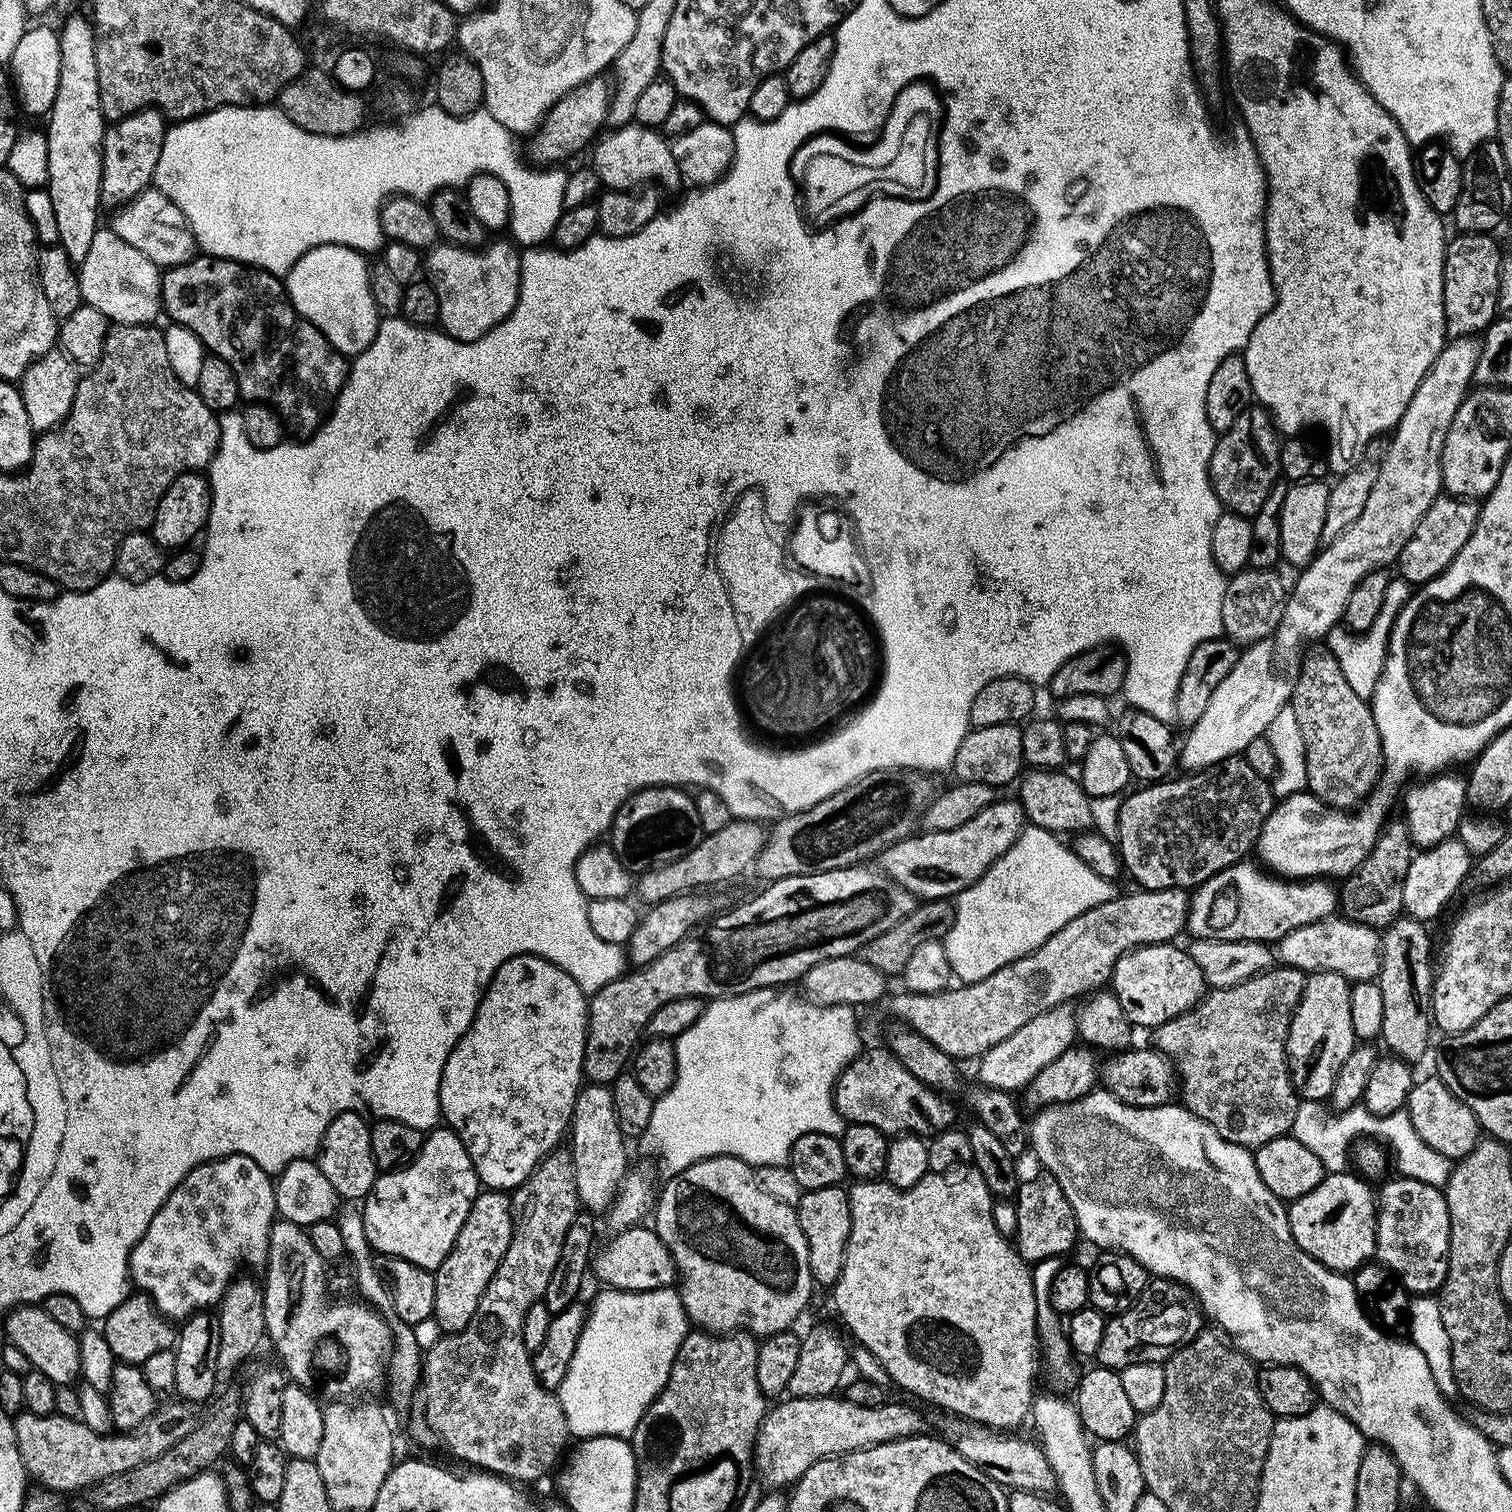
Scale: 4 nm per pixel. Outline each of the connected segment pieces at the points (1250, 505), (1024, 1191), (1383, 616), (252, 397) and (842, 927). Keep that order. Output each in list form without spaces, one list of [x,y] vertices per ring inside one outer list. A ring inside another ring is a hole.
[[[1250,406],[1238,414],[1238,422],[1230,430],[1219,433],[1214,454],[1210,458],[1208,478],[1212,489],[1218,494],[1221,505],[1229,512],[1249,518],[1262,510],[1266,494],[1278,483],[1280,476],[1281,433],[1276,431],[1276,423],[1267,408]]]
[[[1039,1174],[1033,1180],[1026,1179],[1019,1185],[1019,1191],[1014,1196],[1017,1212],[1017,1230],[1014,1237],[1014,1247],[1023,1260],[1037,1262],[1051,1256],[1063,1257],[1078,1241],[1076,1215],[1066,1202],[1066,1194],[1062,1194],[1062,1186],[1053,1176]]]
[[[1393,578],[1386,590],[1386,602],[1382,602],[1382,610],[1378,610],[1378,618],[1374,618],[1374,626],[1370,630],[1353,634],[1343,626],[1337,626],[1326,637],[1326,648],[1338,659],[1341,672],[1348,672],[1346,681],[1354,690],[1365,698],[1371,698],[1378,686],[1378,678],[1384,669],[1386,654],[1388,653],[1388,639],[1390,630],[1394,626],[1397,614],[1402,610],[1410,595],[1408,581]]]
[[[197,254],[193,256],[190,262],[169,268],[161,275],[160,303],[166,316],[169,316],[167,319],[171,323],[186,326],[186,330],[194,333],[204,343],[205,349],[211,355],[222,358],[222,362],[230,362],[230,370],[234,370],[234,378],[238,378],[238,390],[240,391],[241,401],[268,404],[280,415],[280,421],[284,423],[285,429],[291,435],[292,432],[296,435],[293,437],[307,438],[313,436],[320,429],[320,425],[324,423],[329,413],[331,413],[336,400],[340,397],[341,390],[344,389],[345,384],[348,382],[349,361],[314,325],[308,320],[301,318],[296,307],[288,301],[285,281],[275,272],[268,272],[265,268],[254,268],[246,264],[240,264],[236,260],[223,260],[221,256]]]
[[[853,866],[773,880],[745,904],[722,913],[713,924],[705,923],[695,934],[683,936],[677,944],[670,946],[670,950],[658,954],[654,962],[633,967],[633,972],[602,985],[594,994],[592,992],[588,1001],[583,1079],[594,1084],[615,1085],[620,1071],[629,1067],[650,1018],[654,1018],[656,1011],[666,1006],[666,1002],[695,996],[702,1001],[714,1001],[721,996],[737,996],[759,988],[788,986],[791,980],[799,981],[810,966],[826,962],[826,958],[859,953],[878,934],[902,922],[902,918],[916,909],[917,897],[895,884],[883,870],[868,867],[872,866]]]

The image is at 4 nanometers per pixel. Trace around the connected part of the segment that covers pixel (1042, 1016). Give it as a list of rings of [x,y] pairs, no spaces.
[[[1069,1001],[1055,1003],[1038,1013],[1030,1022],[1020,1026],[1009,1038],[988,1048],[978,1064],[979,1083],[989,1088],[1007,1092],[1016,1092],[1027,1087],[1035,1074],[1056,1060],[1070,1047],[1073,1047],[1078,1036],[1076,1029],[1077,1009]]]

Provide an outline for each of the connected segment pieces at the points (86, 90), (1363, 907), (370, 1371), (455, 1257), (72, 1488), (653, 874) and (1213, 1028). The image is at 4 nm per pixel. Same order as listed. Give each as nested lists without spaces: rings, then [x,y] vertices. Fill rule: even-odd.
[[[68,14],[63,17],[64,25],[58,29],[60,38],[60,49],[62,50],[62,70],[58,74],[58,95],[54,97],[54,106],[49,110],[46,117],[46,135],[48,137],[48,182],[46,191],[50,194],[50,202],[54,202],[54,214],[58,221],[58,244],[73,264],[79,266],[86,258],[87,252],[90,250],[90,242],[94,242],[94,234],[98,225],[101,223],[100,212],[102,213],[102,205],[100,202],[100,183],[102,182],[102,142],[104,141],[104,129],[106,121],[102,110],[100,109],[100,91],[98,90],[98,58],[96,57],[96,30],[87,15],[76,16],[80,14]]]
[[[1400,818],[1389,819],[1374,842],[1372,855],[1356,867],[1355,872],[1343,881],[1344,888],[1342,884],[1339,889],[1338,908],[1343,919],[1377,930],[1383,930],[1400,919],[1404,912],[1402,886],[1406,882],[1406,870],[1410,870],[1413,855],[1414,845],[1407,824]]]
[[[277,1219],[275,1223],[270,1226],[270,1231],[267,1233],[270,1238],[270,1246],[268,1247],[268,1262],[266,1265],[266,1273],[268,1277],[262,1280],[262,1287],[264,1290],[264,1317],[266,1318],[266,1333],[276,1343],[276,1348],[280,1351],[280,1360],[284,1364],[283,1369],[289,1376],[289,1379],[298,1385],[301,1385],[312,1395],[317,1396],[319,1399],[336,1402],[339,1400],[346,1400],[355,1396],[352,1396],[358,1392],[364,1392],[376,1385],[378,1380],[383,1379],[384,1369],[386,1366],[387,1358],[391,1352],[392,1346],[392,1329],[391,1325],[387,1322],[387,1319],[374,1308],[366,1305],[362,1302],[358,1304],[352,1304],[350,1300],[335,1300],[332,1299],[327,1290],[326,1284],[326,1264],[314,1249],[314,1244],[310,1242],[307,1229],[300,1224],[292,1223],[289,1220]],[[296,1234],[305,1236],[304,1241],[298,1242]]]
[[[481,1190],[474,1198],[474,1206],[470,1206],[470,1214],[466,1214],[466,1222],[462,1222],[462,1230],[458,1230],[458,1238],[446,1254],[446,1258],[434,1270],[436,1281],[434,1282],[434,1324],[437,1324],[444,1334],[461,1332],[464,1327],[474,1318],[478,1310],[478,1302],[482,1299],[482,1294],[486,1294],[486,1286],[490,1278],[494,1278],[494,1270],[502,1262],[506,1250],[510,1246],[512,1237],[512,1226],[514,1223],[514,1213],[512,1210],[512,1198],[507,1191]]]
[[[161,1403],[146,1422],[139,1424],[133,1432],[123,1434],[95,1432],[80,1419],[72,1417],[71,1420],[61,1414],[39,1416],[21,1411],[14,1420],[21,1462],[27,1475],[33,1481],[36,1479],[35,1483],[41,1488],[61,1494],[76,1492],[79,1488],[91,1489],[111,1475],[122,1474],[157,1458],[195,1430],[198,1416],[191,1412],[193,1409],[187,1403],[175,1403]]]
[[[732,819],[722,830],[714,830],[705,834],[682,858],[670,862],[661,868],[651,868],[649,872],[639,873],[634,884],[635,895],[645,900],[645,905],[661,904],[675,896],[695,893],[698,889],[708,888],[711,884],[728,884],[736,880],[744,871],[751,869],[756,863],[762,846],[768,840],[765,825],[759,820]]]
[[[1270,967],[1264,972],[1249,978],[1249,980],[1238,982],[1237,985],[1232,985],[1229,988],[1212,988],[1204,999],[1194,1005],[1190,1011],[1178,1014],[1178,1018],[1170,1018],[1170,1022],[1162,1022],[1151,1033],[1153,1040],[1151,1040],[1151,1043],[1156,1051],[1168,1057],[1172,1061],[1173,1068],[1176,1069],[1178,1096],[1182,1101],[1183,1107],[1190,1109],[1200,1120],[1204,1120],[1207,1124],[1212,1124],[1214,1130],[1218,1130],[1218,1134],[1222,1134],[1222,1138],[1226,1138],[1226,1142],[1234,1142],[1238,1146],[1249,1150],[1258,1149],[1264,1143],[1270,1142],[1271,1139],[1289,1135],[1293,1131],[1296,1115],[1302,1105],[1302,1100],[1296,1091],[1296,1087],[1292,1085],[1291,1070],[1288,1068],[1288,1031],[1290,1030],[1292,1013],[1295,1012],[1298,1002],[1302,998],[1306,973],[1301,968],[1283,967]]]

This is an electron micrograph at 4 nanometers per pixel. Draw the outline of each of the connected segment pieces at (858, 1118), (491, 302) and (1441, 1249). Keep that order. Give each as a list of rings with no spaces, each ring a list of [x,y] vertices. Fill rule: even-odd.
[[[884,1046],[863,1049],[836,1080],[833,1104],[845,1123],[874,1126],[884,1135],[930,1136],[949,1129],[954,1110],[943,1095],[908,1072]]]
[[[496,240],[493,244],[488,242],[479,248],[460,248],[457,244],[440,242],[427,249],[423,257],[426,283],[434,290],[434,294],[438,294],[439,327],[455,340],[474,342],[482,338],[491,328],[498,327],[520,301],[520,252],[515,243],[505,240]]]
[[[1396,1174],[1393,1180],[1385,1179],[1376,1196],[1376,1255],[1375,1259],[1400,1279],[1410,1294],[1431,1296],[1440,1291],[1446,1282],[1448,1251],[1450,1250],[1450,1214],[1447,1199],[1433,1184],[1415,1180],[1412,1176]]]

